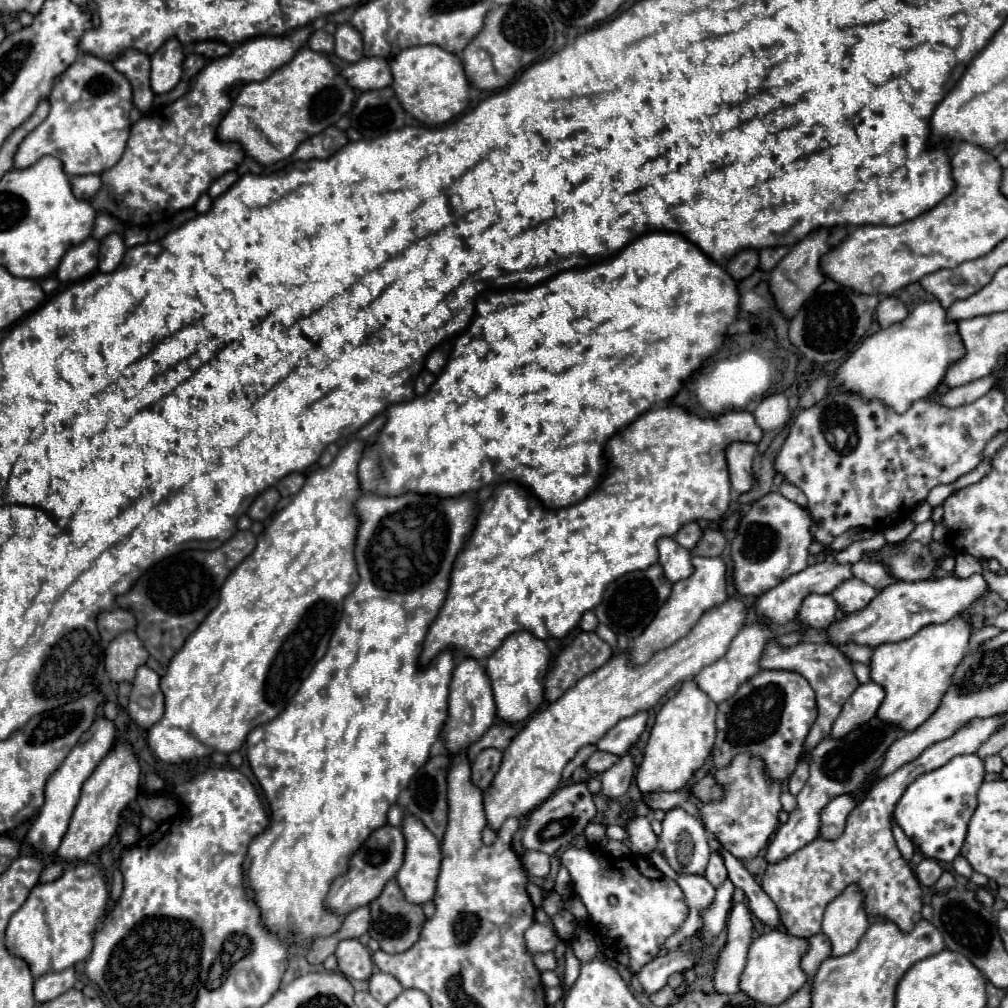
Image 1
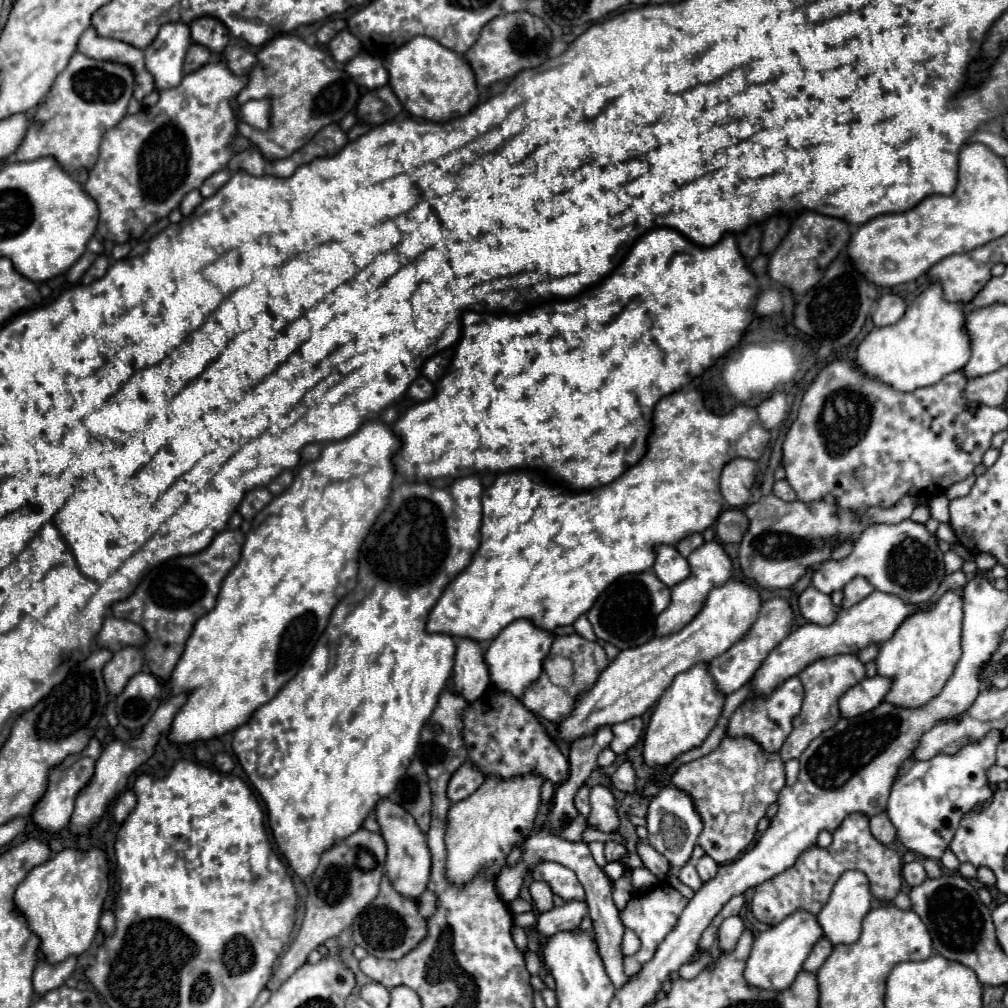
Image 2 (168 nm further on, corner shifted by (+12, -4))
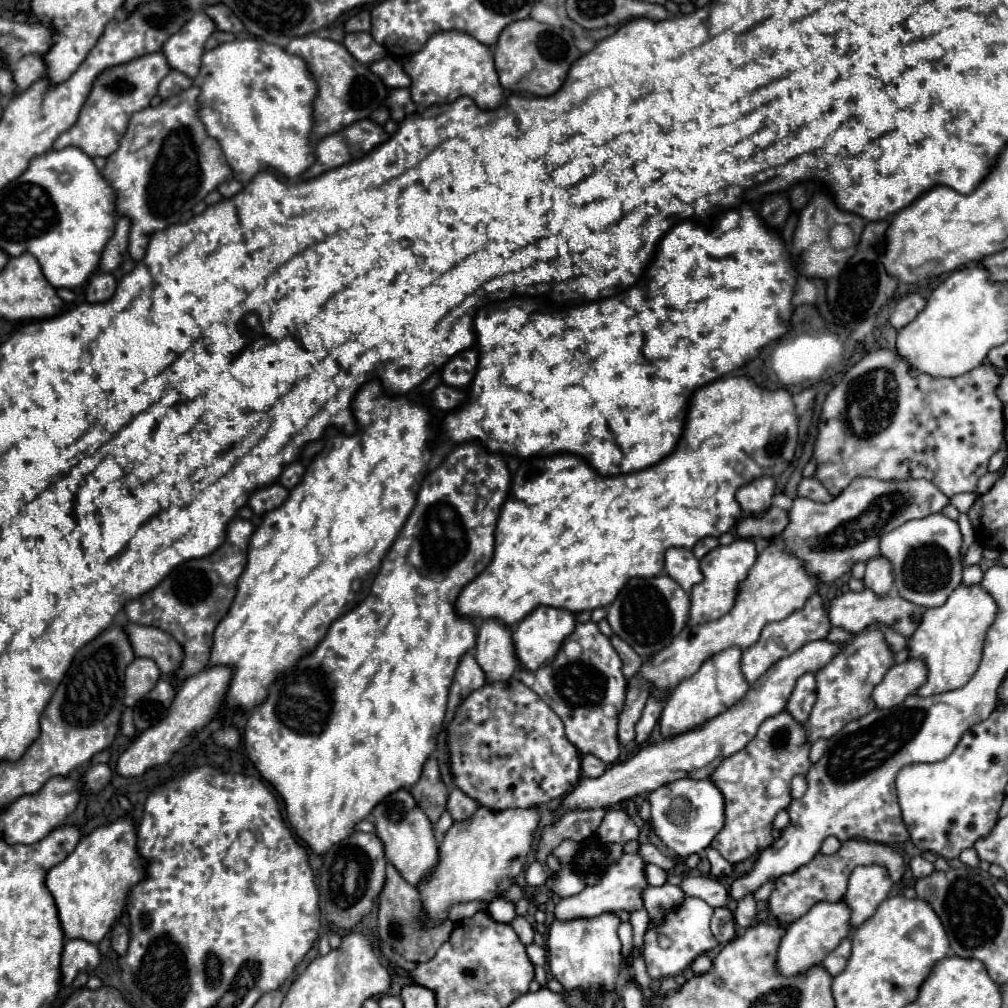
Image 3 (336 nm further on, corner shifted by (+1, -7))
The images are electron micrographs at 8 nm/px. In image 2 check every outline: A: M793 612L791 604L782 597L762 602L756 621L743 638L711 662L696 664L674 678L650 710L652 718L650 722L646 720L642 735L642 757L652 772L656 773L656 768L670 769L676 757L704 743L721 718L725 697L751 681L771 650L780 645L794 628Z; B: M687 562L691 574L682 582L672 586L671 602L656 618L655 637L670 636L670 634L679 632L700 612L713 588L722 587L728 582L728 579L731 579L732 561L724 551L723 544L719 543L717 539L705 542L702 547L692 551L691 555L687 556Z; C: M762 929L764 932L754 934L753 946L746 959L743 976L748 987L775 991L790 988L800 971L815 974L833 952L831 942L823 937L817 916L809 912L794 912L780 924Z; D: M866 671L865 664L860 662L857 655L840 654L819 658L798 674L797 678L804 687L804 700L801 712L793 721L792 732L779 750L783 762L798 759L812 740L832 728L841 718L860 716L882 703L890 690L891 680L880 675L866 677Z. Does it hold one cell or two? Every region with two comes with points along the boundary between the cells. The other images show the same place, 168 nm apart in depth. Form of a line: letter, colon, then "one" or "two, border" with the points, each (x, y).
A: two, border (707, 663), (709, 676), (717, 690), (724, 697)
B: one
C: two, border (823, 937), (811, 947), (801, 965), (802, 970)
D: two, border (865, 676), (852, 685), (838, 699), (837, 706), (841, 717)

